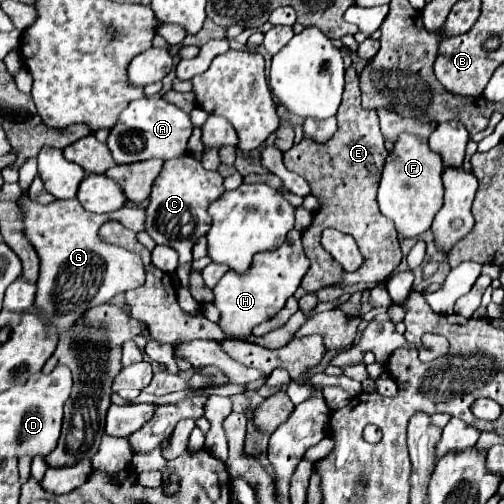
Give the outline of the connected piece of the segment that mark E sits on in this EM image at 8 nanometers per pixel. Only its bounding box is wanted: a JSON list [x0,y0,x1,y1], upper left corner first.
[284,68,402,292]

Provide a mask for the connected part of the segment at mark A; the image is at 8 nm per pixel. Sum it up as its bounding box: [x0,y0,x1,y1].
[106,96,192,164]

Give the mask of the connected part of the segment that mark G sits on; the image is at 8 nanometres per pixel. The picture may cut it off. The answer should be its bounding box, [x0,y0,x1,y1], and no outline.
[16,160,144,334]

